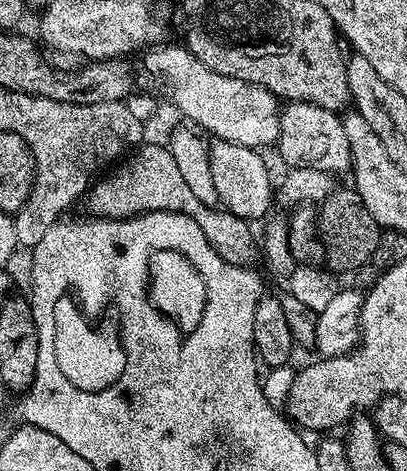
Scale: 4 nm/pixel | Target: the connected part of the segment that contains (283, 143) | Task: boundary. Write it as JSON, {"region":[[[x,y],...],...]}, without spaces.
{"region":[[[292,102],[283,105],[280,113],[282,119],[276,150],[282,153],[287,167],[307,166],[324,170],[331,176],[351,169],[348,138],[344,136],[342,118],[335,111],[325,110],[311,102]]]}

